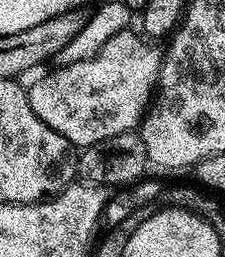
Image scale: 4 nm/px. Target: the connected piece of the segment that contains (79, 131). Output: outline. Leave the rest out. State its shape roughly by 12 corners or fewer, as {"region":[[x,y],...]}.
{"region":[[120,31],[27,88],[76,149],[135,132],[162,51]]}

